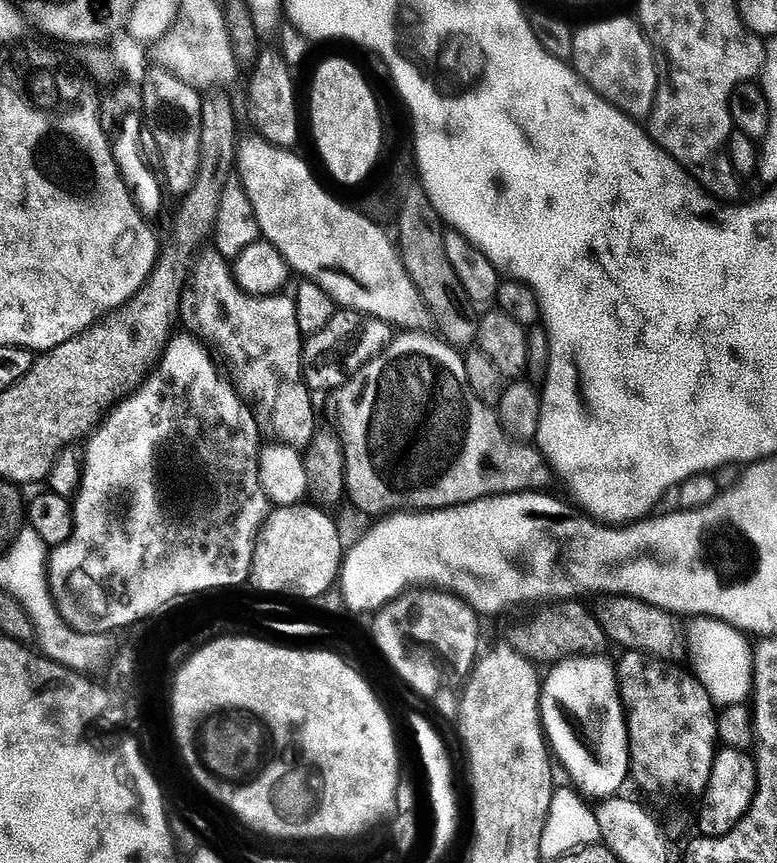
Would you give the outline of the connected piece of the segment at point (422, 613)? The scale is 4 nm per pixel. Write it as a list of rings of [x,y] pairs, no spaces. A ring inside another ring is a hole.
[[[424,586],[419,590],[408,590],[396,600],[388,601],[375,613],[370,633],[381,641],[387,652],[396,652],[397,643],[413,636],[421,645],[429,644],[435,650],[439,663],[461,678],[471,676],[477,660],[482,655],[480,648],[481,617],[455,592],[438,587]]]

